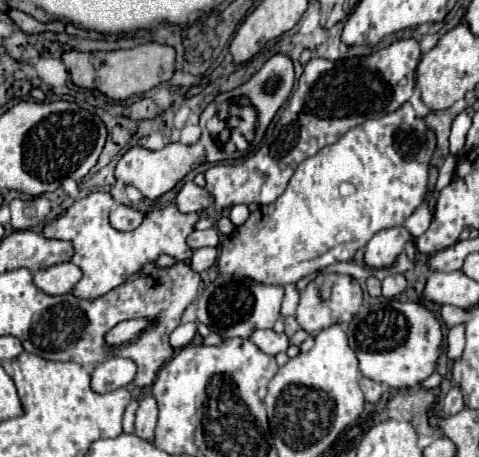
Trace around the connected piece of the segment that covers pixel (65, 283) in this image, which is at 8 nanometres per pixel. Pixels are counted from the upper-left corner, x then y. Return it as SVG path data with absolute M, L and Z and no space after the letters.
M59 263L47 269L41 269L33 275L35 285L47 295L65 295L71 293L73 287L83 277L83 271L73 263Z

